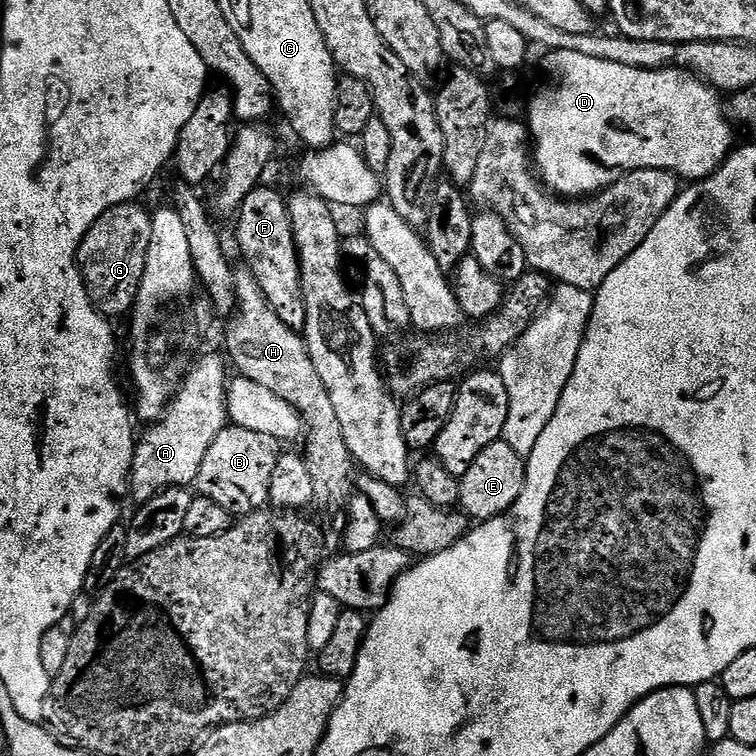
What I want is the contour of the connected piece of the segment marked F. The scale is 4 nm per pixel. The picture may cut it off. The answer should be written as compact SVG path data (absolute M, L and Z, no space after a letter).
M261 186L244 199L238 213L240 225L236 228L236 240L244 251L247 267L258 278L268 301L286 326L303 330L306 326L306 302L300 273L300 259L292 218L288 213L287 199L272 188Z

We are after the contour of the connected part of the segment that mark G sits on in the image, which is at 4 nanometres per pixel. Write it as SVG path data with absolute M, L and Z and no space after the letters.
M129 202L106 210L106 214L102 214L102 218L90 226L86 238L81 242L78 257L80 273L84 276L84 285L88 288L92 305L103 316L127 317L135 309L142 274L146 274L151 229L152 212L144 209L140 202Z

